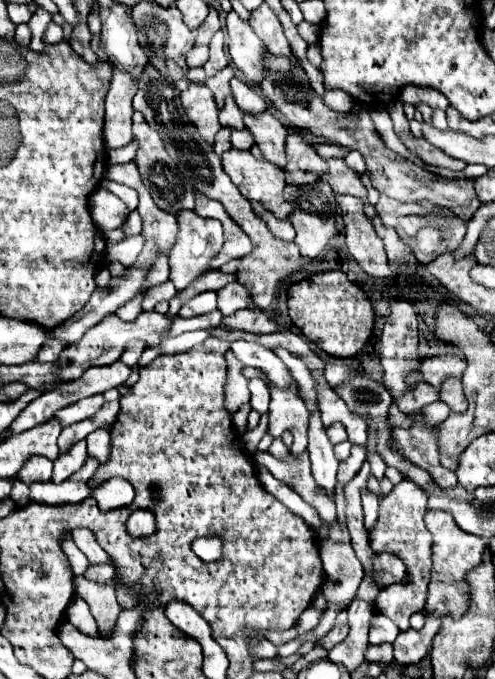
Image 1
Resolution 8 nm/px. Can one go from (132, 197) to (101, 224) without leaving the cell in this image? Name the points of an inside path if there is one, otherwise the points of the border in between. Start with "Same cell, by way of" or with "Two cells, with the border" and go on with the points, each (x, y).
Two cells, with the border (99, 187), (105, 188), (118, 196), (131, 211)

